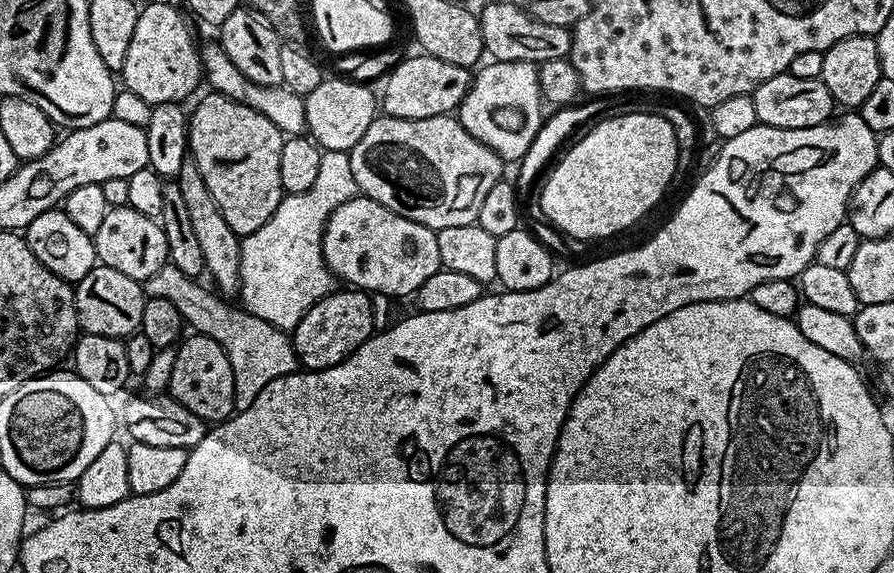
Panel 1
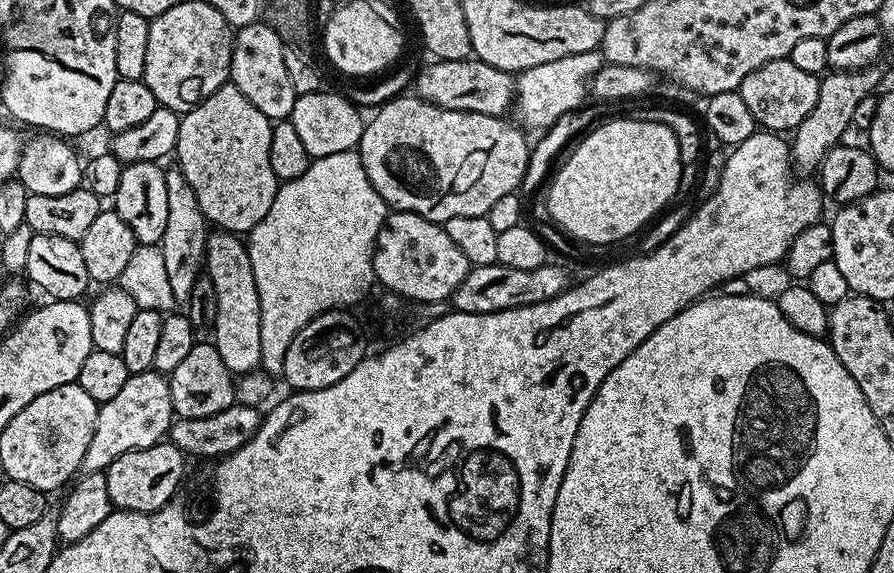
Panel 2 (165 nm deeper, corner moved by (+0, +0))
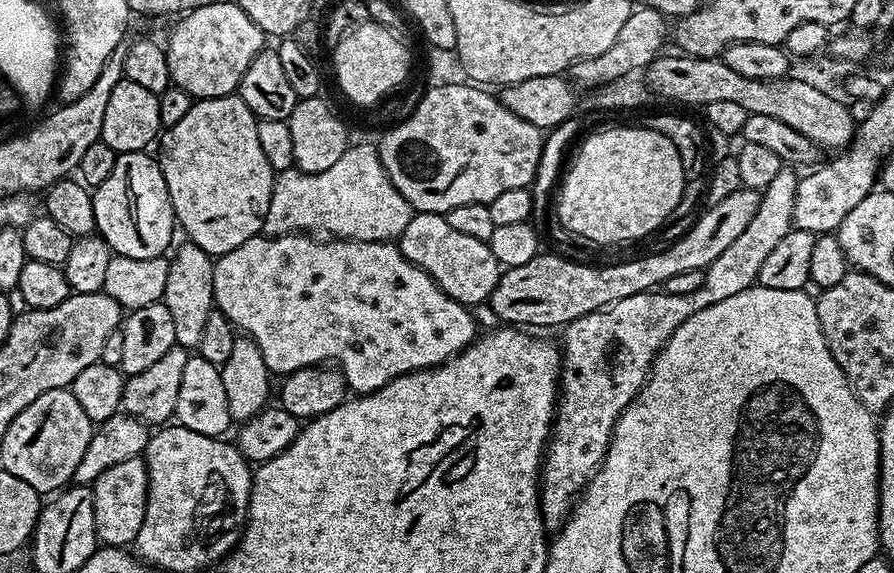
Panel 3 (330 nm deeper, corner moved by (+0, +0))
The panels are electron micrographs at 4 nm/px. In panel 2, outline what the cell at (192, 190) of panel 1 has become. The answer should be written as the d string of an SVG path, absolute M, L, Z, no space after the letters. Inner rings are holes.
M209 231L204 247L206 279L214 282L214 298L218 298L216 322L211 339L229 372L247 374L260 368L262 354L262 318L258 286L254 282L254 266L250 266L247 243L237 233Z

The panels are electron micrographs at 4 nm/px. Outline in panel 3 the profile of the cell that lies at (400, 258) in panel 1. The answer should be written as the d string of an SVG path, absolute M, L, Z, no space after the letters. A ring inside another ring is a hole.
M438 212L412 215L398 243L404 257L414 262L414 266L426 270L445 294L465 306L483 305L502 271L487 242L453 230L450 222L446 222L444 215Z

